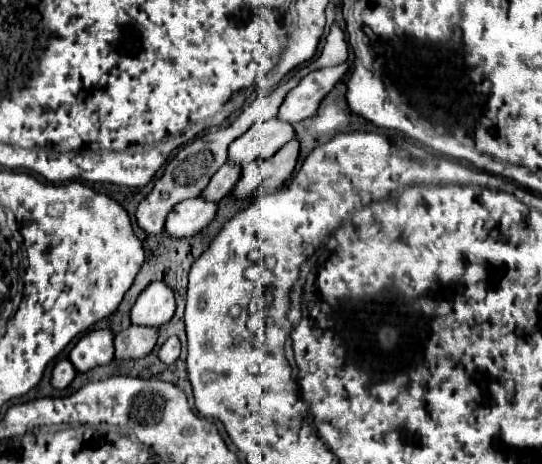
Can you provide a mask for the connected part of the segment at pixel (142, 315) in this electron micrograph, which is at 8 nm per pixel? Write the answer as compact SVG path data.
M153 281L135 301L129 311L131 325L145 325L159 329L167 321L171 321L175 313L175 297L173 291L161 283Z

